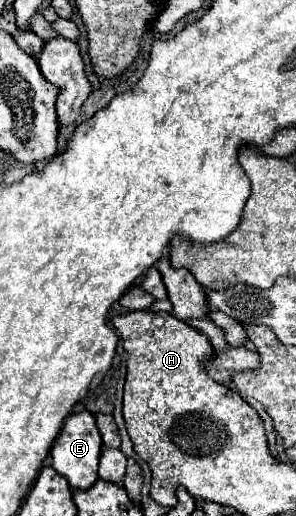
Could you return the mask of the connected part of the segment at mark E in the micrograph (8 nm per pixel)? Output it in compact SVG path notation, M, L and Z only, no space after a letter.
M84 410L80 414L72 414L66 424L62 426L60 436L56 438L50 454L52 454L52 466L58 474L62 474L74 490L88 490L98 480L98 460L102 452L102 438L96 428L94 416Z

